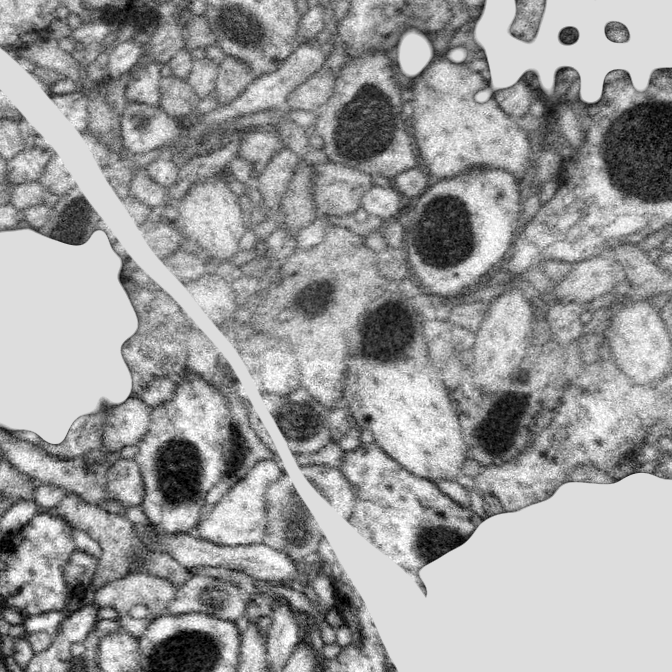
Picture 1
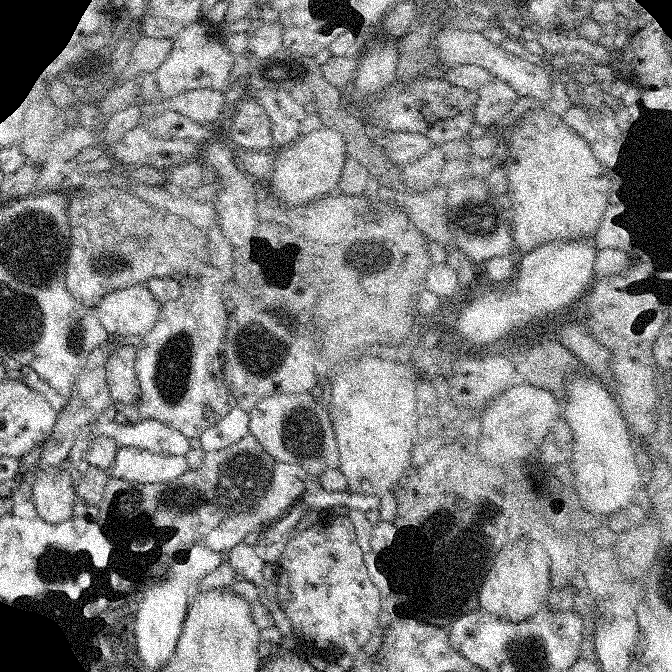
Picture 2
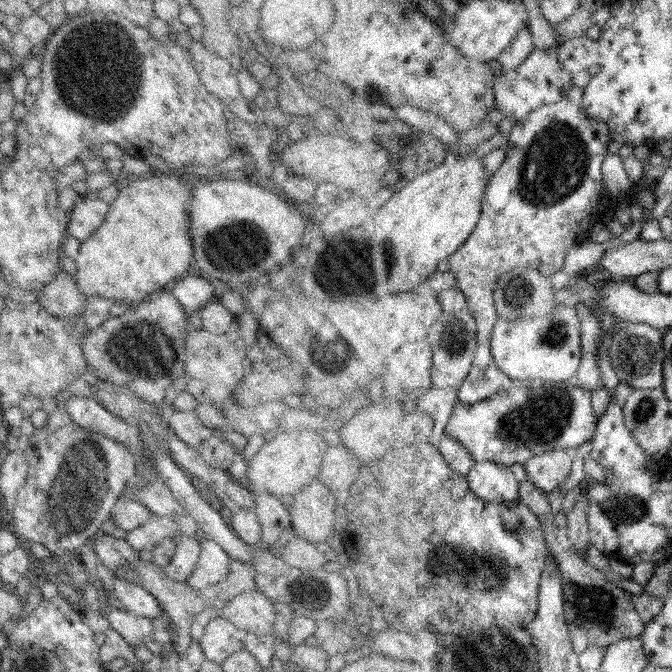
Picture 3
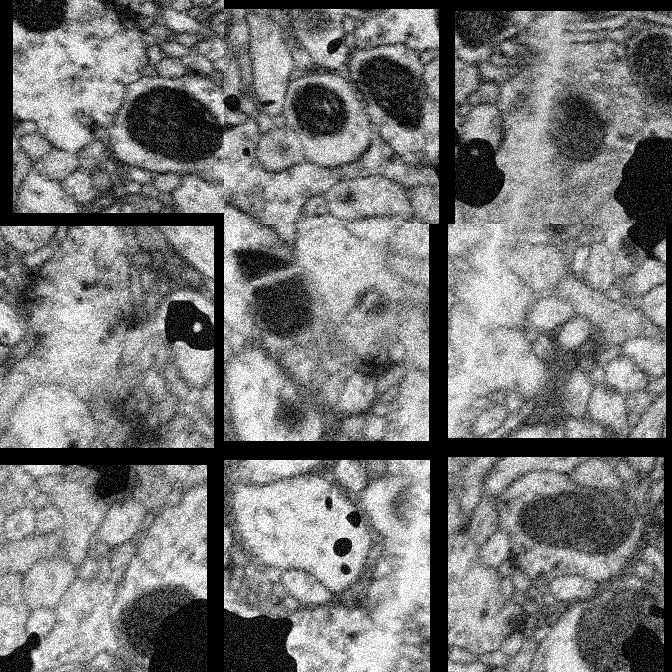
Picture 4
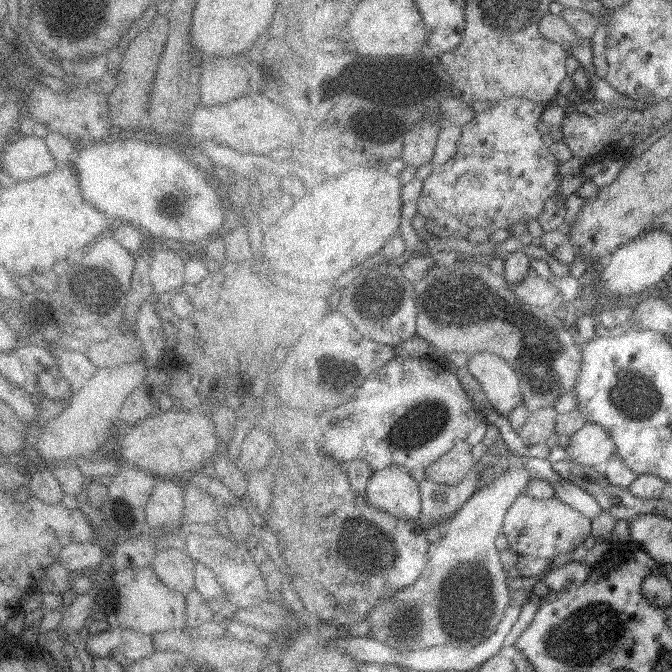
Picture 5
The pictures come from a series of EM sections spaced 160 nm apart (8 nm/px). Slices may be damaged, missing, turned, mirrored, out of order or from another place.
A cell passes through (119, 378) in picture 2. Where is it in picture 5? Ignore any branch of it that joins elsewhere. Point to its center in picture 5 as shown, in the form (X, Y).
(457, 466)

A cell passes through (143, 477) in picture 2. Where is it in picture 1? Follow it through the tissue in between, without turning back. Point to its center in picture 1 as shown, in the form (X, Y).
(239, 520)

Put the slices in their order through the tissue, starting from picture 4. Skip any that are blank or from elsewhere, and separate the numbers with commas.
4, 3, 1, 5, 2

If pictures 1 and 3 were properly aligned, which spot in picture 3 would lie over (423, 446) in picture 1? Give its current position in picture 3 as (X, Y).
(447, 212)

